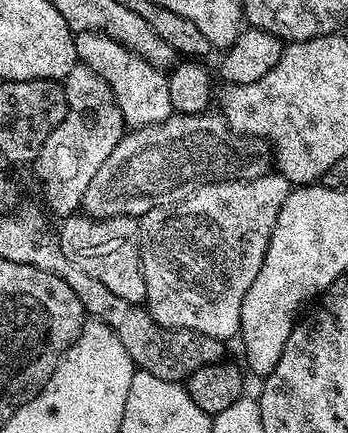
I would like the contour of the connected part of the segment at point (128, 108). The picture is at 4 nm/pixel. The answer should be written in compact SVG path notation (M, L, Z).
M103 31L79 32L76 35L76 57L83 66L94 69L94 73L98 73L98 77L102 77L102 81L106 81L106 85L110 85L110 89L114 93L114 101L129 128L148 127L151 123L161 123L174 114L170 105L170 85L167 74L150 61L146 61L138 53L134 53L126 45L119 43L117 39L111 39Z

